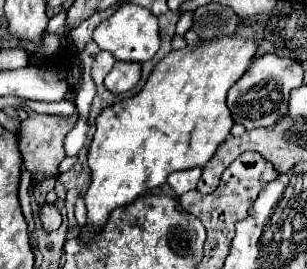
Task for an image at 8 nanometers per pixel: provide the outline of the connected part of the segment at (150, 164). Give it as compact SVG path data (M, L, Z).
M224 35L224 39L214 39L210 45L188 45L184 49L170 51L160 63L156 63L144 89L138 95L120 101L100 113L96 119L94 139L88 147L92 185L84 195L88 207L88 221L82 227L84 241L98 233L112 209L128 205L150 189L164 185L170 173L188 167L204 167L212 159L216 147L230 135L234 125L230 109L226 107L226 93L244 75L256 49L258 45L254 41L242 41L240 35Z

